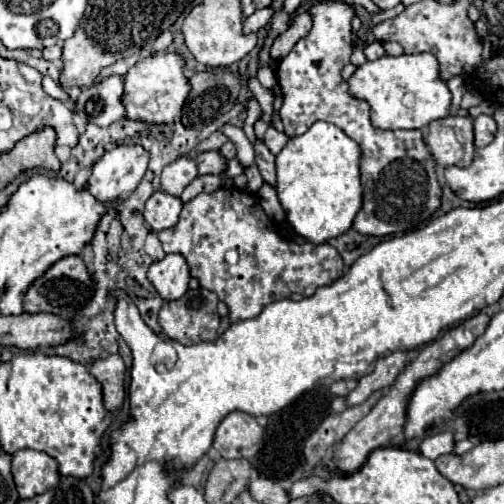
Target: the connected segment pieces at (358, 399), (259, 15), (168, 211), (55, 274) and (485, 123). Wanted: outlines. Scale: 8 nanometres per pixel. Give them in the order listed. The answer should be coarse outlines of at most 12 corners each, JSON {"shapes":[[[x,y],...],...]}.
{"shapes":[[[394,352],[376,362],[344,398],[362,404],[372,392],[394,384],[408,362],[408,352]],[[272,8],[256,10],[244,20],[244,34],[258,32],[272,16]],[[154,192],[144,222],[160,232],[174,228],[182,210],[176,196]],[[66,256],[24,298],[30,314],[70,316],[90,304],[96,282]],[[492,116],[474,118],[474,146],[490,144],[496,134]]]}

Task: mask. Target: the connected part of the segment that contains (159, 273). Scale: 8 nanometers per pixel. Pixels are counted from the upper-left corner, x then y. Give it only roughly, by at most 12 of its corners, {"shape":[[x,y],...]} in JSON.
{"shape":[[180,254],[152,262],[148,280],[166,302],[188,290]]}

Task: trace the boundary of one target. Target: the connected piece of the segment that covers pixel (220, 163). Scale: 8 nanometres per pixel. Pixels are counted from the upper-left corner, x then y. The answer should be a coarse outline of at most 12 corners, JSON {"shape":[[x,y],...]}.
{"shape":[[204,152],[196,156],[198,176],[220,174],[226,160],[220,152]]}

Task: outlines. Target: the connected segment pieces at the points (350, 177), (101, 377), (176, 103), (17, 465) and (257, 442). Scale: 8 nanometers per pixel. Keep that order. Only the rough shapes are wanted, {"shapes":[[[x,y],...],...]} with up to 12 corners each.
{"shapes":[[[316,122],[276,156],[276,192],[312,244],[362,208],[360,146]],[[112,354],[90,364],[102,384],[104,408],[124,402],[124,362]],[[156,52],[124,74],[126,118],[174,122],[190,92],[186,60]],[[44,452],[12,454],[18,498],[58,484],[58,464]],[[230,412],[216,430],[222,458],[254,458],[262,434],[250,414]]]}

